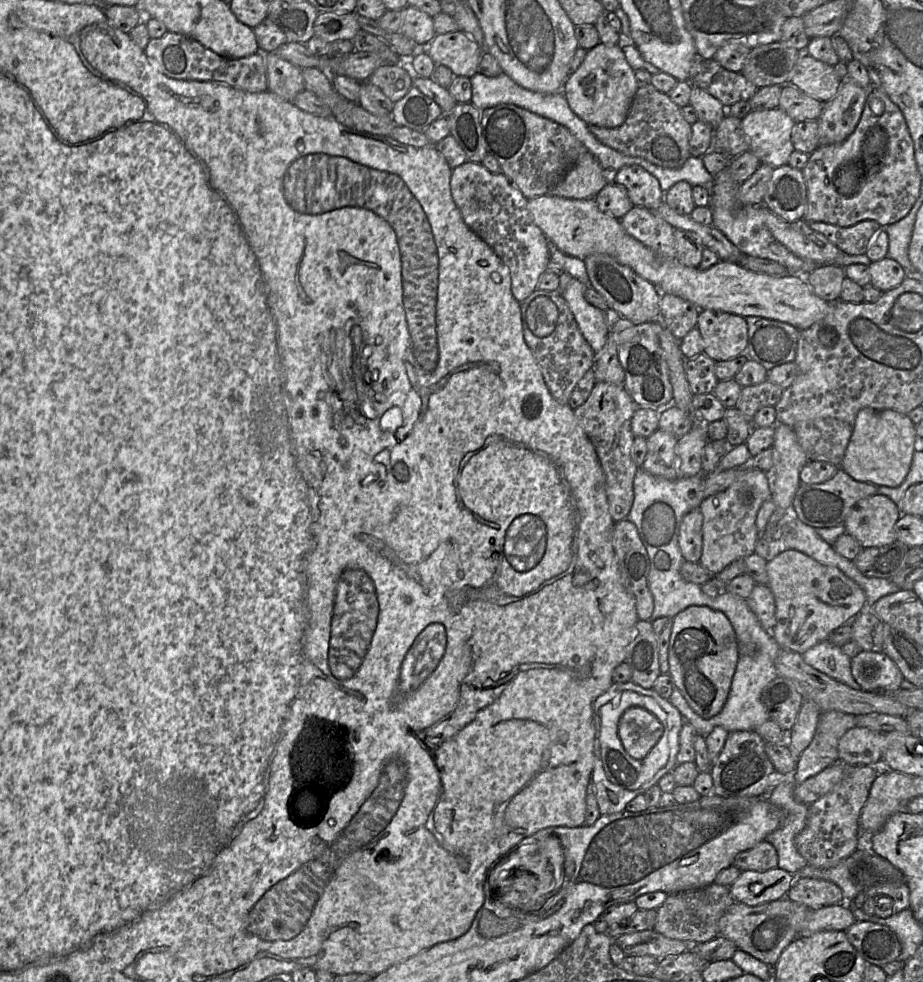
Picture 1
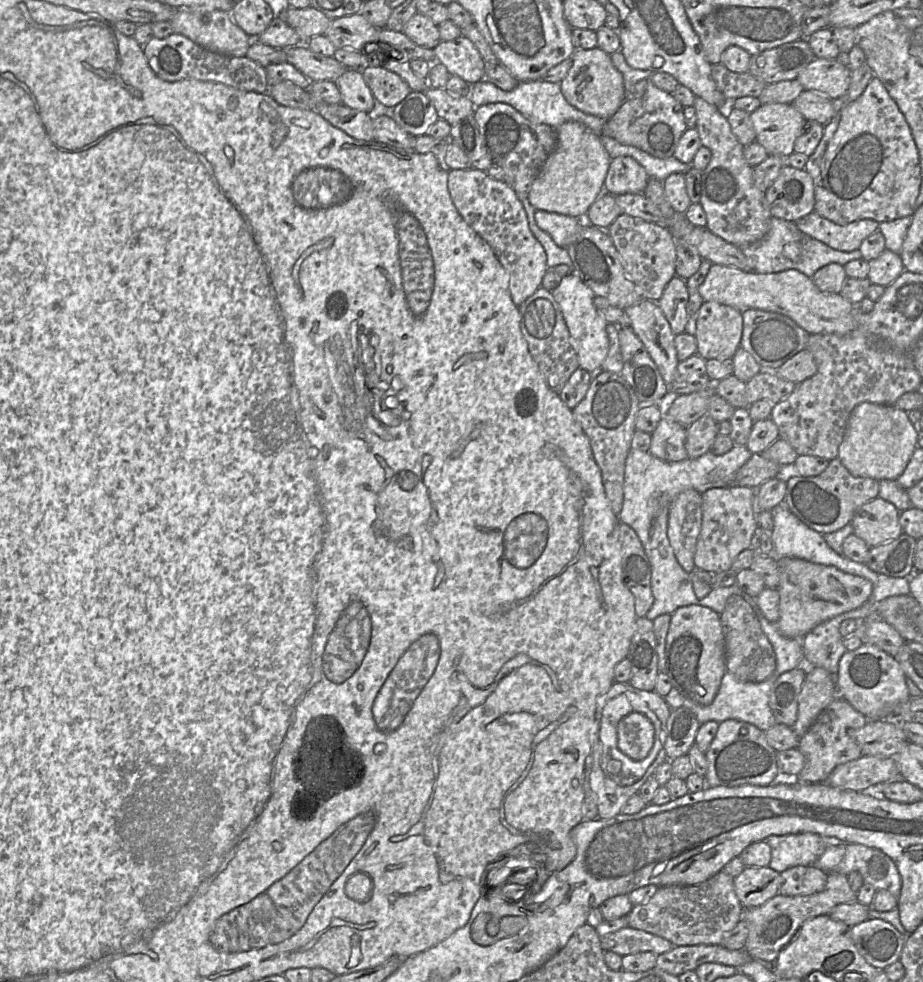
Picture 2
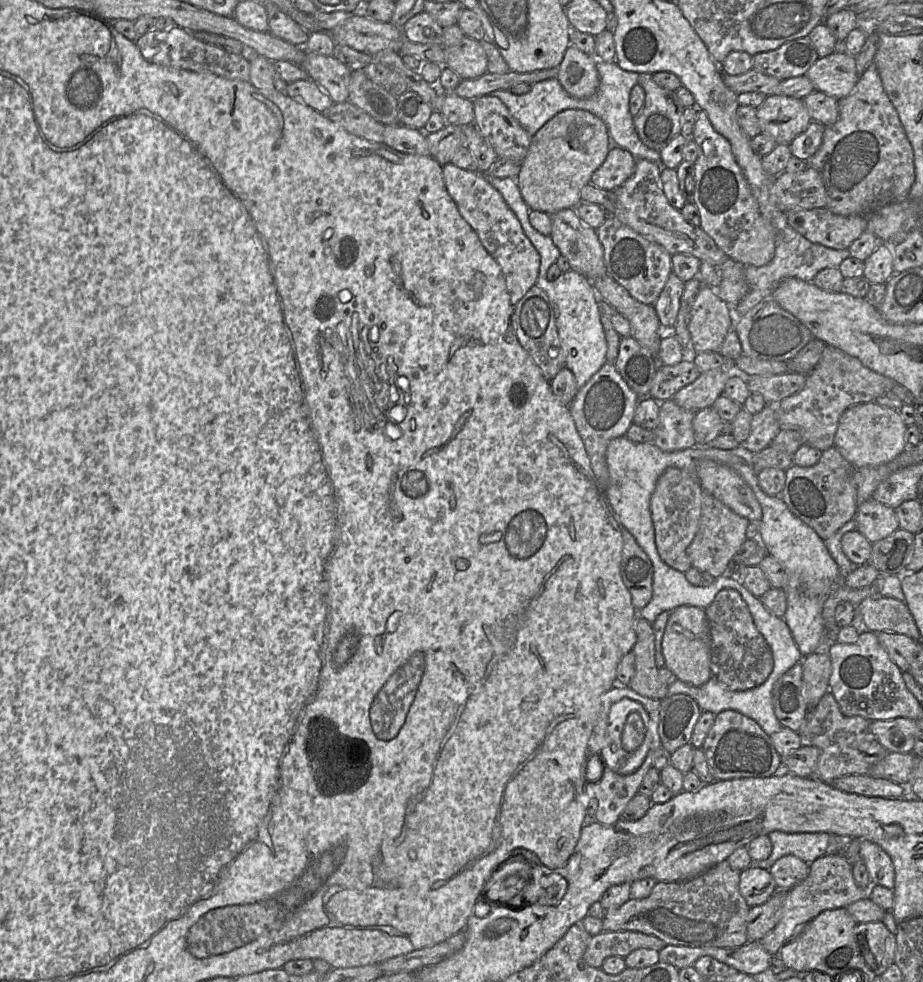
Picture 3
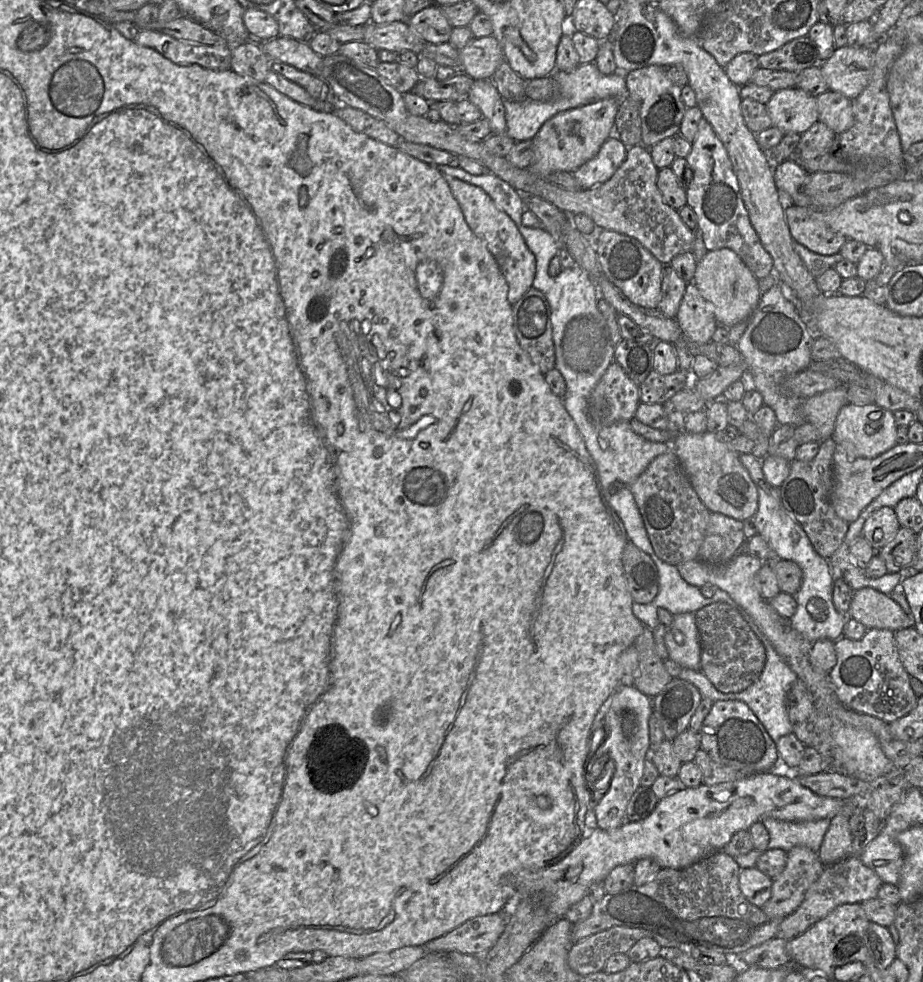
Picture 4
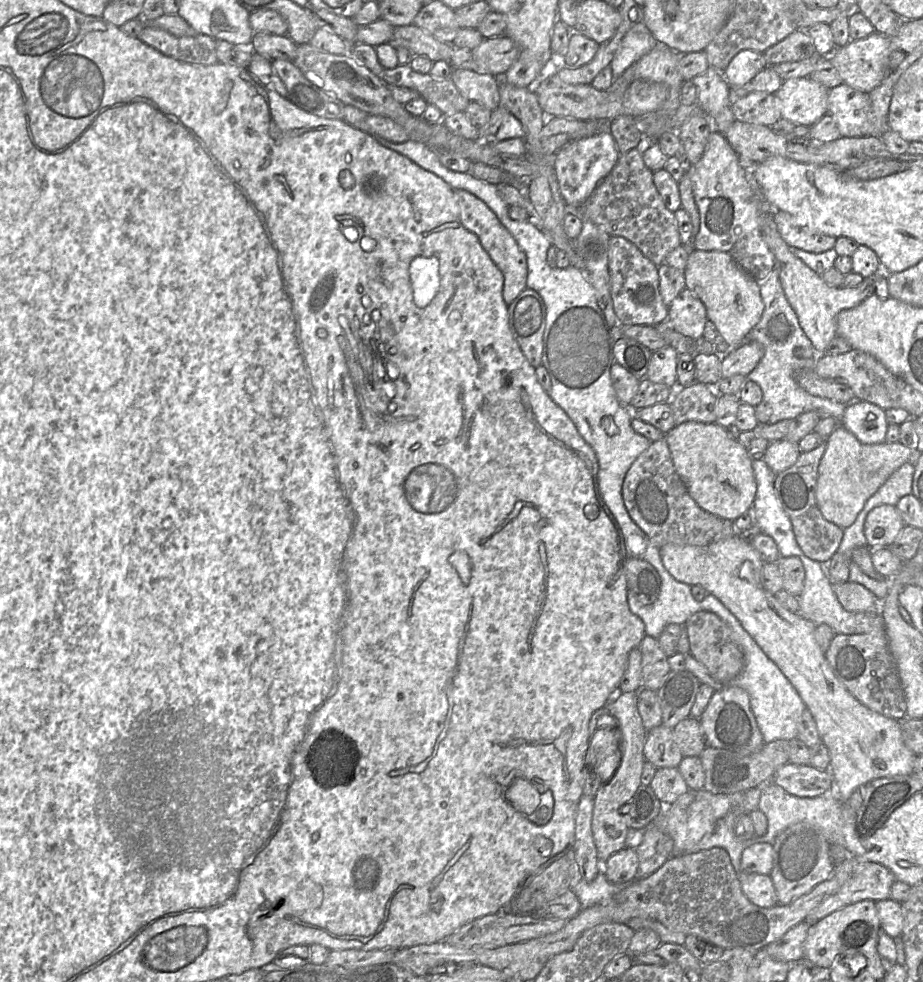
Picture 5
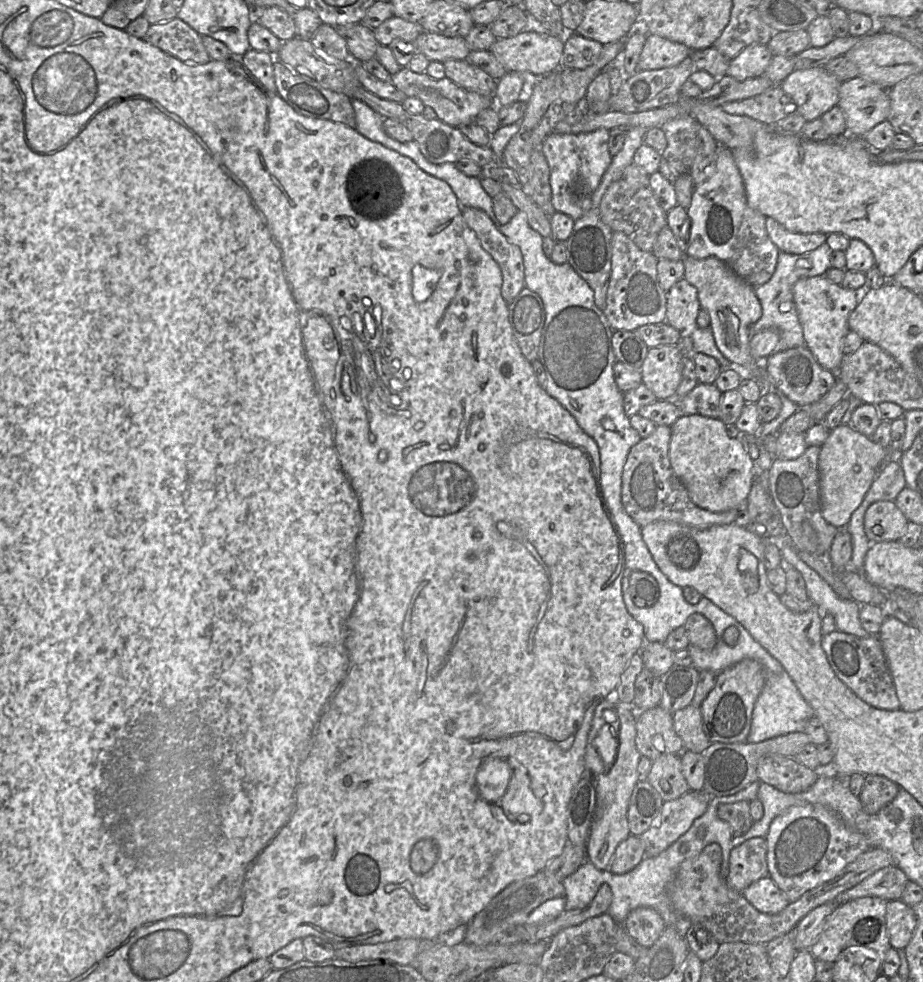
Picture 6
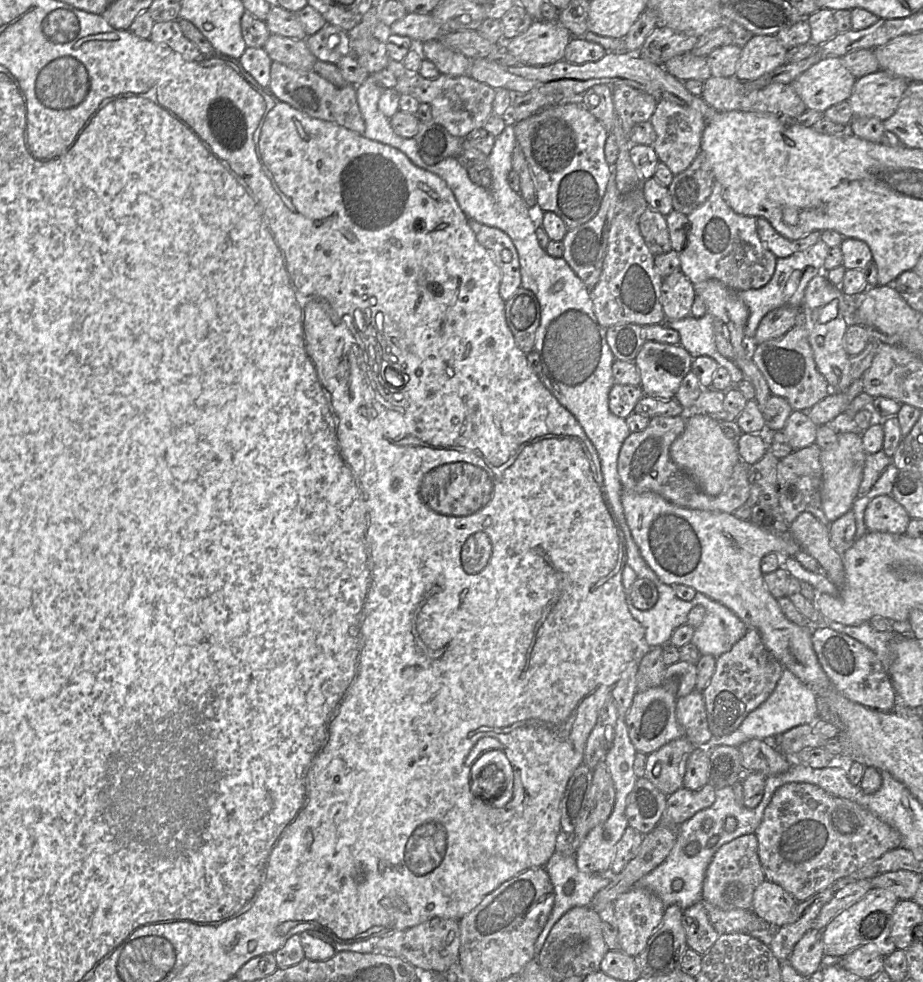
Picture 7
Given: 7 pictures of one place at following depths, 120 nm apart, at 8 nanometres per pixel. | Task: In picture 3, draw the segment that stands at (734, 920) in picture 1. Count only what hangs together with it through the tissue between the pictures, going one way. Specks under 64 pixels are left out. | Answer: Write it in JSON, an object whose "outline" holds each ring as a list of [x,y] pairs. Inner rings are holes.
{"outline":[[[827,853],[809,864],[809,874],[801,883],[788,890],[782,907],[782,915],[772,931],[758,942],[771,955],[777,955],[782,945],[790,940],[800,927],[826,910],[846,908],[850,904],[866,899],[870,888],[858,886],[852,867],[842,853]]]}

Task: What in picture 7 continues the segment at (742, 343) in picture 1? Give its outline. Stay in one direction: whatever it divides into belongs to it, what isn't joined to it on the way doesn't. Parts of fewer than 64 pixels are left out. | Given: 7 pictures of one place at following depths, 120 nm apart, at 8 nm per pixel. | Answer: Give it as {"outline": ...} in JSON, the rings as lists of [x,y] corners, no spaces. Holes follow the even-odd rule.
{"outline":[[[680,269],[662,280],[660,301],[668,320],[680,320],[691,315],[696,293],[694,285]]]}

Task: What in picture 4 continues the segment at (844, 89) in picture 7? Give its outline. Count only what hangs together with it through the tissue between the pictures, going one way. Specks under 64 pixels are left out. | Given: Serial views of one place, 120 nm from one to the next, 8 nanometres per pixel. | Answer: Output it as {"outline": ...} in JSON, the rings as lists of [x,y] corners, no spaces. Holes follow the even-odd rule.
{"outline":[[[798,87],[776,91],[766,107],[772,126],[785,134],[802,134],[819,120],[816,97]]]}

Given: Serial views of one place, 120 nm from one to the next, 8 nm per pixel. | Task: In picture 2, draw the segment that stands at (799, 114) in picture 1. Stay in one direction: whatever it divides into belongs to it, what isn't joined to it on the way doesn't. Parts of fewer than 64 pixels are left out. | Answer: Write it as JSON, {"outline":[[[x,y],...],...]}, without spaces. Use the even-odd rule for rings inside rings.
{"outline":[[[804,90],[792,103],[806,120],[825,125],[837,112],[837,102],[827,96]]]}

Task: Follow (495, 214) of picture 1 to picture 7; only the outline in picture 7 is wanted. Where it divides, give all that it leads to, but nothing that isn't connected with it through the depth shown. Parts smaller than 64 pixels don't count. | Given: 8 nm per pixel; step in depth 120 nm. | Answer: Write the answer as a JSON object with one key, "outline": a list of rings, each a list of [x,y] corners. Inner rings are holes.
{"outline":[[[469,219],[477,241],[491,254],[500,268],[500,296],[506,302],[521,286],[519,255],[510,237],[503,231]]]}

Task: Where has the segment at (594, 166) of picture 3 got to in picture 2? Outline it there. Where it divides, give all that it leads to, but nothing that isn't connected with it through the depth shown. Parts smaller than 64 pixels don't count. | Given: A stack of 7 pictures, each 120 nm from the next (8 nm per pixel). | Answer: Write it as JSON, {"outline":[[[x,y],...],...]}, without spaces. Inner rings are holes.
{"outline":[[[577,121],[557,128],[557,144],[531,185],[528,200],[536,210],[585,219],[590,206],[604,192],[604,181],[611,158],[601,139]]]}

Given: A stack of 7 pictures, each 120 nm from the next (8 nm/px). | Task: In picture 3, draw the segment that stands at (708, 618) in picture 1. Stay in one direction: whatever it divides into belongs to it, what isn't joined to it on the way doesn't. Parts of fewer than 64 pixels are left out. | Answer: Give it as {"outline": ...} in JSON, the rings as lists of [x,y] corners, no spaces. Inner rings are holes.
{"outline":[[[683,605],[670,612],[662,638],[662,654],[665,659],[665,667],[683,682],[701,686],[713,676],[711,636],[705,609]]]}

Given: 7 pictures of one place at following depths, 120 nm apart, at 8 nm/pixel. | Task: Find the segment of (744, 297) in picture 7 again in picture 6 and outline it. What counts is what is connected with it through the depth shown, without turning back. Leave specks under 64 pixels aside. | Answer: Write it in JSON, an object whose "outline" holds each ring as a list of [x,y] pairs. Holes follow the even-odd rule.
{"outline":[[[826,242],[818,248],[803,254],[779,252],[776,268],[772,277],[766,283],[754,288],[755,294],[761,303],[762,315],[760,319],[751,326],[750,338],[758,332],[774,328],[779,332],[779,342],[774,348],[774,353],[805,346],[792,289],[800,278],[823,276],[831,267],[830,257],[832,252],[833,250]]]}

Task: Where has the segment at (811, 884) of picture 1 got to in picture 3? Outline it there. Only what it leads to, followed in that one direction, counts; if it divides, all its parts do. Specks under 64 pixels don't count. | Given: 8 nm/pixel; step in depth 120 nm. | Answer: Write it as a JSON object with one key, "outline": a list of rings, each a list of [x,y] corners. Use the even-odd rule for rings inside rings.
{"outline":[[[793,855],[779,858],[769,869],[771,876],[781,891],[788,891],[801,883],[809,874],[809,864]]]}

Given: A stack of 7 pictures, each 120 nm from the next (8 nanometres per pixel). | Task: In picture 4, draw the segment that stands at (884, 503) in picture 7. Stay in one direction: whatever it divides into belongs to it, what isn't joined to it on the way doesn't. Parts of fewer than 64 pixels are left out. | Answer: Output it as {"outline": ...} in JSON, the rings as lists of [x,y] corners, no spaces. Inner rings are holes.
{"outline":[[[882,507],[872,512],[866,519],[862,536],[875,551],[879,551],[896,535],[899,528],[895,508]]]}

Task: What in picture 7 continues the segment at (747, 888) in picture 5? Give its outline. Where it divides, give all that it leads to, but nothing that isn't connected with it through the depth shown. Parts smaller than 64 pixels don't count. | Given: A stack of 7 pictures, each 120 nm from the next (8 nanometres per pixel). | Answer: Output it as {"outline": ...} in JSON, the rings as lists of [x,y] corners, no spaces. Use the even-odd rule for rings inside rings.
{"outline":[[[765,880],[753,893],[752,910],[770,926],[779,928],[792,920],[796,904],[781,886]]]}

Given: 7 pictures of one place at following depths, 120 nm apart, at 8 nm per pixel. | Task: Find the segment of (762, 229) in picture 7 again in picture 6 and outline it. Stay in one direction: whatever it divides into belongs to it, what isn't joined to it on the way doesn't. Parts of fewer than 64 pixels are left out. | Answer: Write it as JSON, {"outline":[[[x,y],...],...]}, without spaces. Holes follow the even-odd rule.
{"outline":[[[766,217],[765,227],[769,238],[779,251],[789,254],[803,254],[812,251],[825,243],[827,238],[824,233],[791,232],[771,217]]]}

